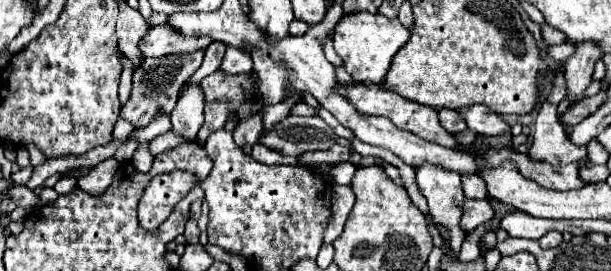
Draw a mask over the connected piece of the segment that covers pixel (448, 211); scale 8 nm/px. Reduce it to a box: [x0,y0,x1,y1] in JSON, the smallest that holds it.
[417,163,465,255]

